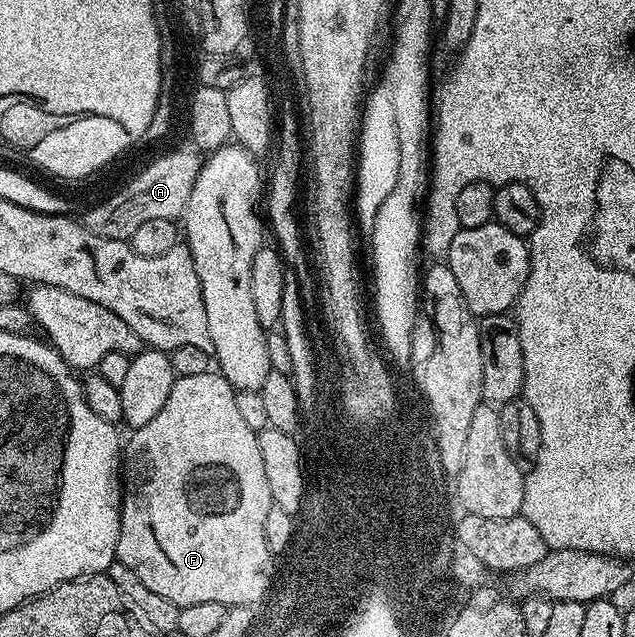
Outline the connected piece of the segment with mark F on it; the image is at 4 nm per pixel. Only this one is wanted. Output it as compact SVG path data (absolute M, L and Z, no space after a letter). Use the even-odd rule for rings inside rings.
M211 370L207 374L194 374L192 378L176 377L171 386L171 394L167 394L167 402L163 402L163 410L159 410L159 414L155 414L155 418L151 418L151 422L147 422L147 426L132 429L133 437L127 440L123 448L123 491L121 493L121 529L119 530L119 542L117 543L117 559L116 563L127 566L127 570L131 570L131 574L135 574L135 578L139 578L139 582L143 582L143 586L148 586L150 590L155 590L155 594L159 594L162 598L167 598L171 602L175 602L178 608L186 608L187 606L195 606L195 602L219 602L228 606L230 609L244 609L246 606L260 605L262 601L269 596L275 579L275 566L273 570L273 553L267 546L267 538L263 538L263 526L267 523L267 514L273 507L273 499L271 498L271 486L267 486L267 473L263 470L263 457L259 454L259 442L257 441L257 433L251 430L251 426L247 426L246 420L239 415L239 405L235 402L237 392L228 384L220 371Z

